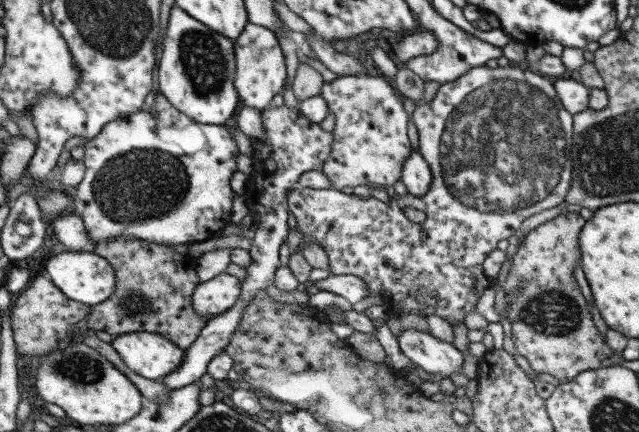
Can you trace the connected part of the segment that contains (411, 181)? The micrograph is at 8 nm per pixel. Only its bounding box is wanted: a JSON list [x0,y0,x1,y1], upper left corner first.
[399,151,432,200]

